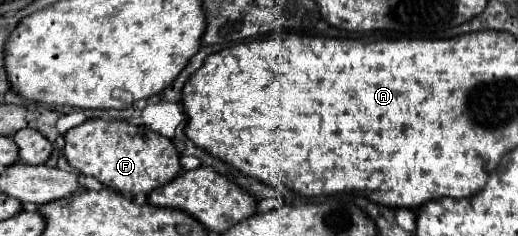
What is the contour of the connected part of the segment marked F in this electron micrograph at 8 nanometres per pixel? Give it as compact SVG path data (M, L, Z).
M89 119L71 129L63 139L63 155L71 169L85 177L95 177L107 189L125 197L147 195L181 173L179 153L167 137L125 121Z

